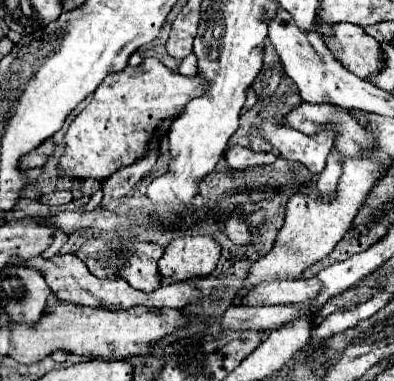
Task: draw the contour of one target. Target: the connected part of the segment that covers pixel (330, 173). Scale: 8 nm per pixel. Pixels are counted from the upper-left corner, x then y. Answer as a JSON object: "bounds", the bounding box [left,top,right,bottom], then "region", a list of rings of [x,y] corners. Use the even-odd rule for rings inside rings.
{"bounds":[315,148,341,198],"region":[[[333,148],[327,158],[325,170],[317,178],[317,184],[315,184],[317,192],[325,194],[329,198],[329,194],[333,194],[333,190],[337,190],[339,178],[341,178],[341,154],[337,152],[337,148]]]}

